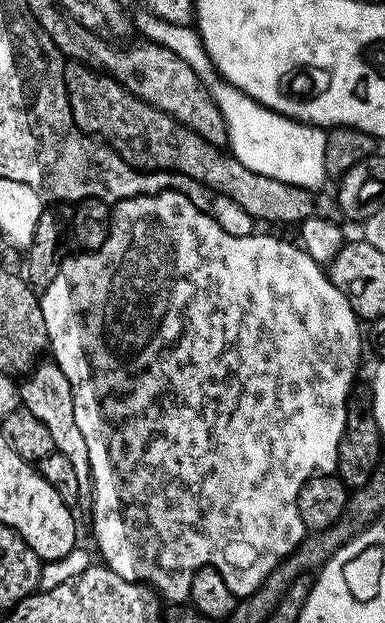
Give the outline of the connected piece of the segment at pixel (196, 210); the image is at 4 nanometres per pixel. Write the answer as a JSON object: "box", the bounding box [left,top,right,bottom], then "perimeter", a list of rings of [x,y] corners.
{"box":[39,191,365,603],"perimeter":[[[162,191],[156,195],[138,195],[132,199],[120,199],[114,204],[111,216],[111,232],[105,241],[96,251],[72,254],[61,265],[61,273],[53,277],[53,285],[49,285],[41,292],[39,304],[45,313],[45,329],[47,330],[47,341],[49,344],[50,358],[69,377],[69,385],[73,391],[73,421],[77,423],[77,429],[81,429],[81,437],[85,437],[85,449],[89,449],[89,484],[95,496],[91,499],[91,531],[95,534],[95,543],[99,546],[99,551],[103,554],[102,562],[117,577],[125,577],[125,581],[134,583],[145,583],[148,587],[154,587],[156,592],[164,600],[171,603],[186,603],[191,598],[191,578],[198,567],[216,567],[225,577],[225,585],[233,589],[237,597],[252,595],[253,592],[269,577],[272,569],[292,551],[298,543],[303,540],[305,528],[299,510],[297,509],[297,493],[301,485],[310,479],[312,475],[320,473],[331,473],[337,468],[337,453],[339,452],[339,442],[341,433],[345,429],[347,420],[347,405],[349,396],[352,394],[351,382],[355,379],[355,370],[359,367],[359,354],[365,351],[365,339],[359,336],[359,326],[361,320],[355,311],[345,301],[345,297],[331,283],[330,274],[313,259],[306,254],[302,246],[286,243],[283,239],[278,239],[275,235],[259,235],[252,233],[245,237],[233,237],[233,233],[225,233],[217,221],[213,221],[189,197],[185,197],[176,191]]]}

